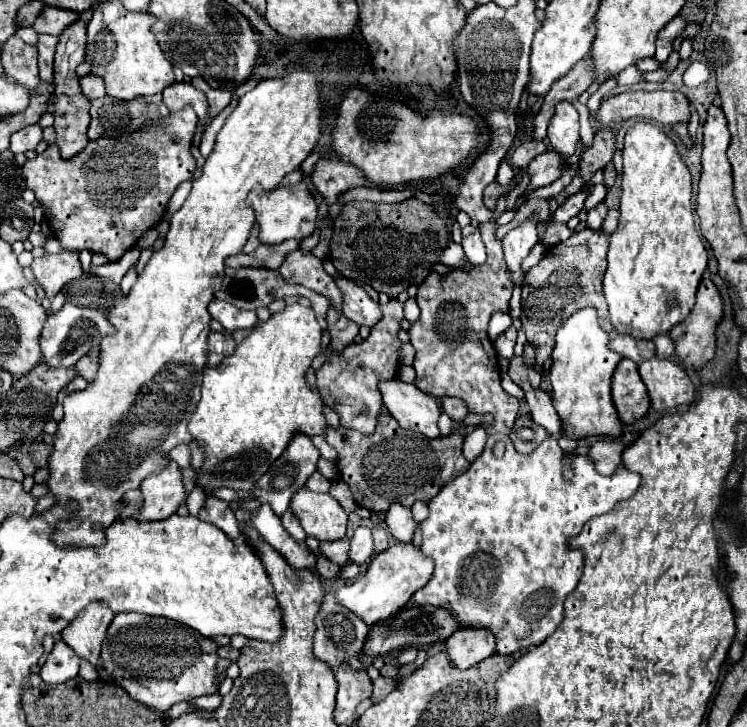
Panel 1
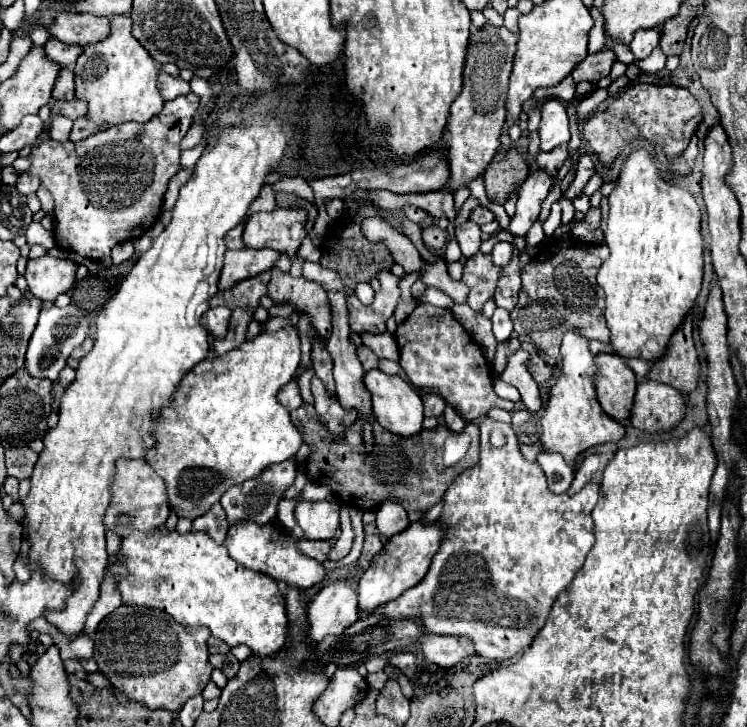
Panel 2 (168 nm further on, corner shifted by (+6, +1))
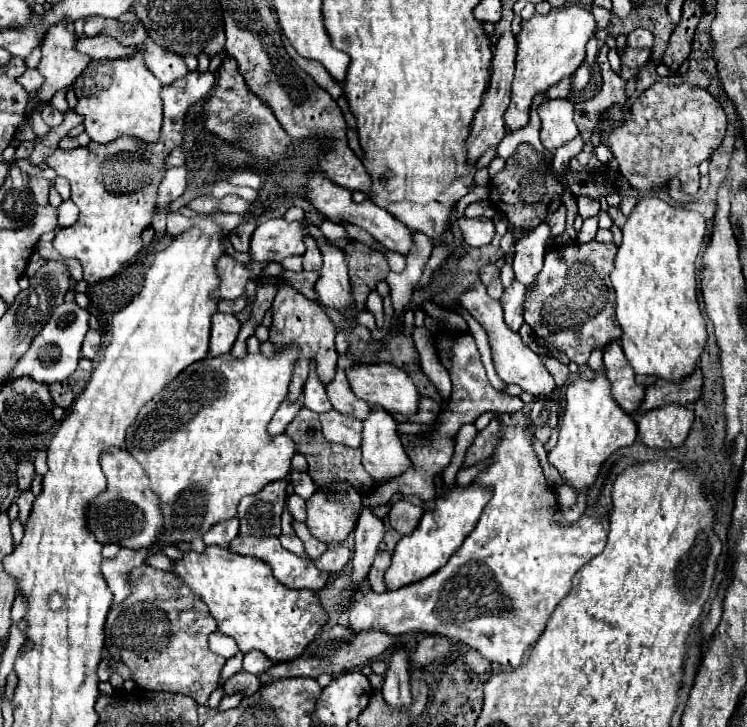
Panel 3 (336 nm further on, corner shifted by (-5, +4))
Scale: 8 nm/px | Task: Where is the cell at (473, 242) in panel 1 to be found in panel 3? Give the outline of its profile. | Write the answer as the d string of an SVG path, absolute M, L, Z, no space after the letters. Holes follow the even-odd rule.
M459 218L459 228L463 232L465 244L473 248L481 248L491 244L495 236L495 226L489 218Z

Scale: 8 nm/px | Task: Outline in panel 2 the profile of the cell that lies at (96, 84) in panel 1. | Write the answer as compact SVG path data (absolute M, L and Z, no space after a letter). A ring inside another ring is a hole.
M60 99L52 105L52 115L60 113L60 115L66 115L70 119L76 119L78 115L84 115L86 109L88 109L88 105L84 105L84 101L80 101L80 99L72 99L72 101L62 101Z

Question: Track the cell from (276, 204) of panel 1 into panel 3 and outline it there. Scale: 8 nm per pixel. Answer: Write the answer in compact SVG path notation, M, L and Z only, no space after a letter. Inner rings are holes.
M271 218L259 224L251 236L249 256L255 262L281 262L287 256L301 256L303 252L303 228L299 226L299 222Z

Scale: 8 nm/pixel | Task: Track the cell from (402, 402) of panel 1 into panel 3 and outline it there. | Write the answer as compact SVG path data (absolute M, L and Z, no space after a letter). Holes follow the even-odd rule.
M371 362L371 364L351 366L345 374L347 374L349 386L351 386L353 394L357 394L357 398L361 398L369 404L377 404L383 410L387 410L391 414L401 414L405 418L411 418L415 414L417 404L419 404L419 392L415 388L415 384L411 382L411 378L397 366L393 366L389 362Z

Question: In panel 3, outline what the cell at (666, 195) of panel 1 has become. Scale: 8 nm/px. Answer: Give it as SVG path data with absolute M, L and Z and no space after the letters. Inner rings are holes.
M655 196L639 200L623 228L623 242L615 258L615 270L611 272L611 284L617 296L617 320L623 328L621 346L629 364L639 376L659 376L663 380L683 382L687 376L695 372L701 360L701 352L707 342L707 332L695 292L695 260L703 244L703 236L705 218L699 212L669 206Z

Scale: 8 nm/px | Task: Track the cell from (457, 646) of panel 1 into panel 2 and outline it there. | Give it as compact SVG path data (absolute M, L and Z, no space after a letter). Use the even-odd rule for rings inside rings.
M426 633L420 639L420 651L424 653L424 659L428 663L440 665L442 669L452 669L458 663L462 663L466 657L472 657L476 653L468 637L434 635L434 633Z

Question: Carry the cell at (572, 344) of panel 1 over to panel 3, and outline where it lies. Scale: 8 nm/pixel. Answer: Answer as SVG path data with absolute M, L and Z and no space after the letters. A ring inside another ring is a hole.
M599 374L593 380L577 380L567 386L567 410L563 424L559 426L559 442L549 452L549 462L559 470L565 484L575 488L575 492L587 492L593 486L603 462L615 450L631 446L635 438L637 424L611 396L611 386L605 374Z

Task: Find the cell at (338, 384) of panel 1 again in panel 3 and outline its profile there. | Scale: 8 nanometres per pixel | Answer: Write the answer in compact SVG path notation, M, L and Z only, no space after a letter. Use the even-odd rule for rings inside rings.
M329 410L325 414L319 416L321 426L323 426L323 434L329 442L339 442L351 448L359 448L361 446L361 422L349 416L343 416L335 410Z

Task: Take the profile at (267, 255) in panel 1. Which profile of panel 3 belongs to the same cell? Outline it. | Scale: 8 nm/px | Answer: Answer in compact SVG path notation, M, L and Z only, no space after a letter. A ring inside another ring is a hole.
M221 256L217 260L217 274L219 274L219 288L215 292L211 292L211 298L219 300L235 300L245 292L245 284L257 276L261 276L263 272L263 264L241 264L235 262L231 256Z

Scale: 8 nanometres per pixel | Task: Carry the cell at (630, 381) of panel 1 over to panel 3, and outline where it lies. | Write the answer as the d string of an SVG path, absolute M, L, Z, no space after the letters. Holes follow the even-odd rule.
M617 340L605 346L603 362L605 362L605 376L611 382L611 390L613 390L617 404L627 414L637 412L639 404L643 402L645 388L635 384L635 372L631 368L631 364L627 362L627 358L621 350L621 344Z

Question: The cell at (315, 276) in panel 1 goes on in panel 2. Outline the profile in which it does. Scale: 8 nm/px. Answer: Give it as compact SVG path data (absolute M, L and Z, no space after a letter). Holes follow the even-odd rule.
M272 269L272 279L268 283L268 295L276 301L288 301L296 307L296 311L306 311L312 317L312 325L316 333L328 339L330 327L330 301L322 285L316 281L308 281L304 277L292 277L280 269Z

